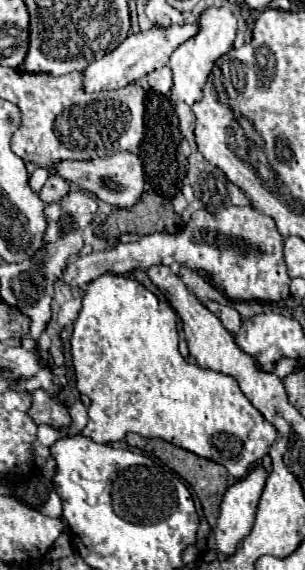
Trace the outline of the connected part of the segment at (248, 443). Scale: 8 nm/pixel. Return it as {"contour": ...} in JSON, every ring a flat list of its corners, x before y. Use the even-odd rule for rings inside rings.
{"contour":[[106,273,86,285,82,309,70,339,70,355,78,391,90,397,84,435,92,437,96,443,122,441,130,431,142,437,158,437,200,457,212,459,224,465,230,475,242,479,278,439,278,431,266,423,262,413,246,399,234,377,202,369,180,355,176,311,170,305,160,303,160,299,136,279]]}

